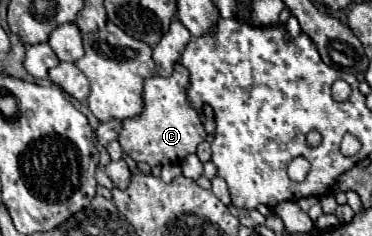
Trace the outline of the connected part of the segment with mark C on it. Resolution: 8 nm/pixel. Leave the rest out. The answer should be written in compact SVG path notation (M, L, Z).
M175 64L171 76L151 76L143 84L143 110L141 114L123 120L123 128L119 132L119 144L123 152L127 152L135 162L147 162L149 166L161 164L179 164L187 154L193 154L197 144L207 138L199 114L187 104L187 86L189 72Z

